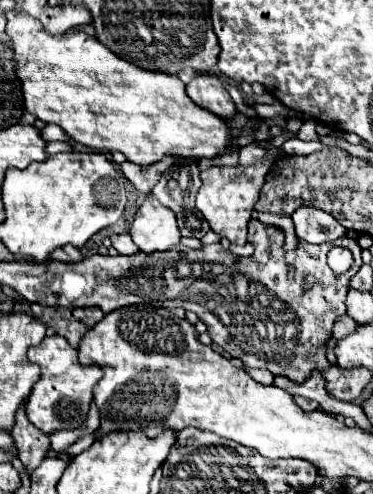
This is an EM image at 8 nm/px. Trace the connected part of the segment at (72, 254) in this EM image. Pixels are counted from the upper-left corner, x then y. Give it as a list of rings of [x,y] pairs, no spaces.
[[[60,246],[52,252],[52,258],[62,260],[62,262],[78,262],[78,260],[82,260],[82,254],[74,246]]]

